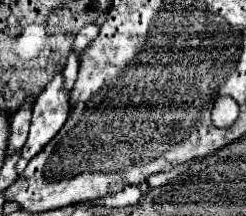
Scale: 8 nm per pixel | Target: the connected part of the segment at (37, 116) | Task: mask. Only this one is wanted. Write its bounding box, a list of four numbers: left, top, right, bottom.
[21,76,69,160]

